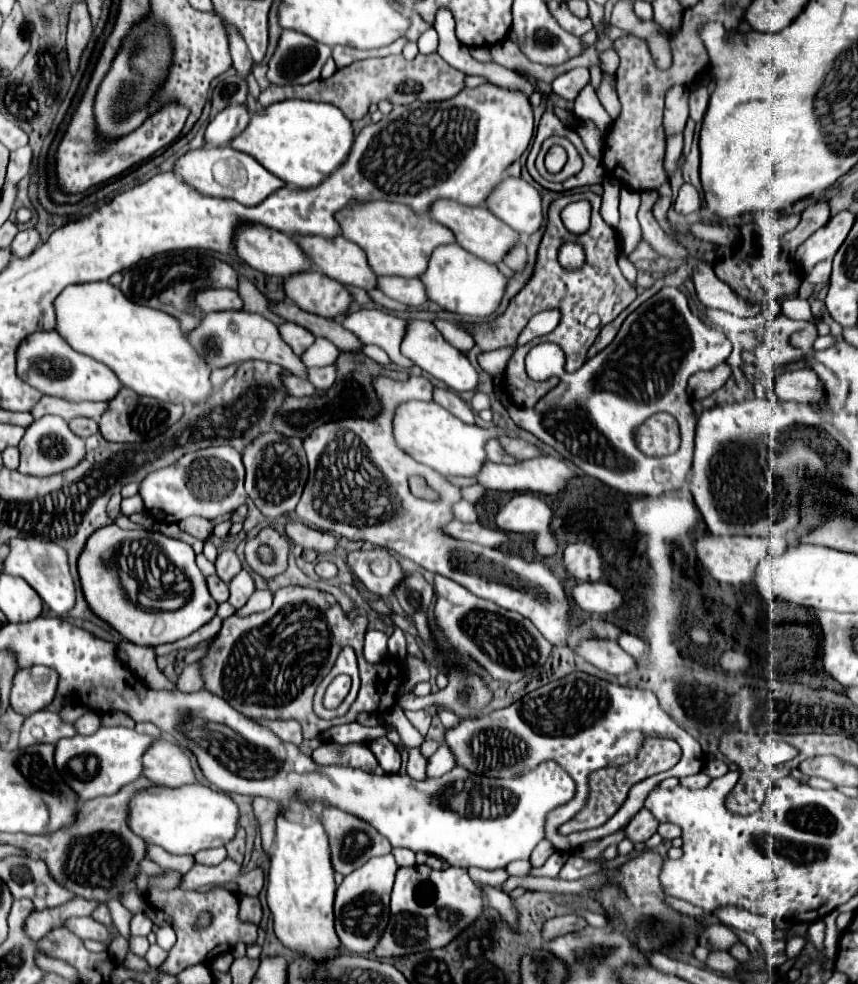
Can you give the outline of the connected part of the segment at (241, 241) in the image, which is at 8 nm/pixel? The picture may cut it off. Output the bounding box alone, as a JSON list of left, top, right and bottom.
[235,229,313,279]

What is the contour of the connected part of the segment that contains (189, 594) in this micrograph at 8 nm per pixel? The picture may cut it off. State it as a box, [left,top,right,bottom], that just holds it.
[79,523,217,645]

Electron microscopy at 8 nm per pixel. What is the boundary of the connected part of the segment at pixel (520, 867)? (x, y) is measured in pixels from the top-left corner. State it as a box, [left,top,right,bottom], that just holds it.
[507,861,533,877]

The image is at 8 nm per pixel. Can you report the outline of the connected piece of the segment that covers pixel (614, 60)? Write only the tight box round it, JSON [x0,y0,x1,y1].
[599,47,619,73]

